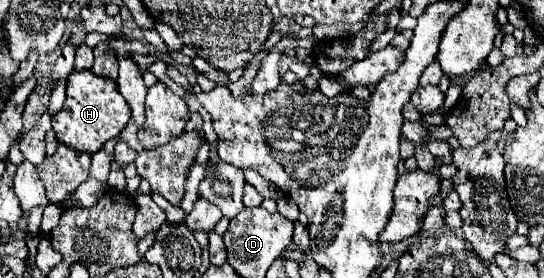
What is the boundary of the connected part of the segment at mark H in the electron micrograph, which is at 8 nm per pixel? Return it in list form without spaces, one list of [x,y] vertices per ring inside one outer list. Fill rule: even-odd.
[[[74,70],[68,76],[64,108],[58,114],[54,114],[52,126],[62,144],[66,144],[76,152],[94,154],[102,150],[102,146],[108,140],[118,138],[118,134],[124,130],[128,120],[130,120],[130,108],[126,100],[120,96],[116,82],[108,78],[100,78],[90,70],[82,70],[82,72]]]

